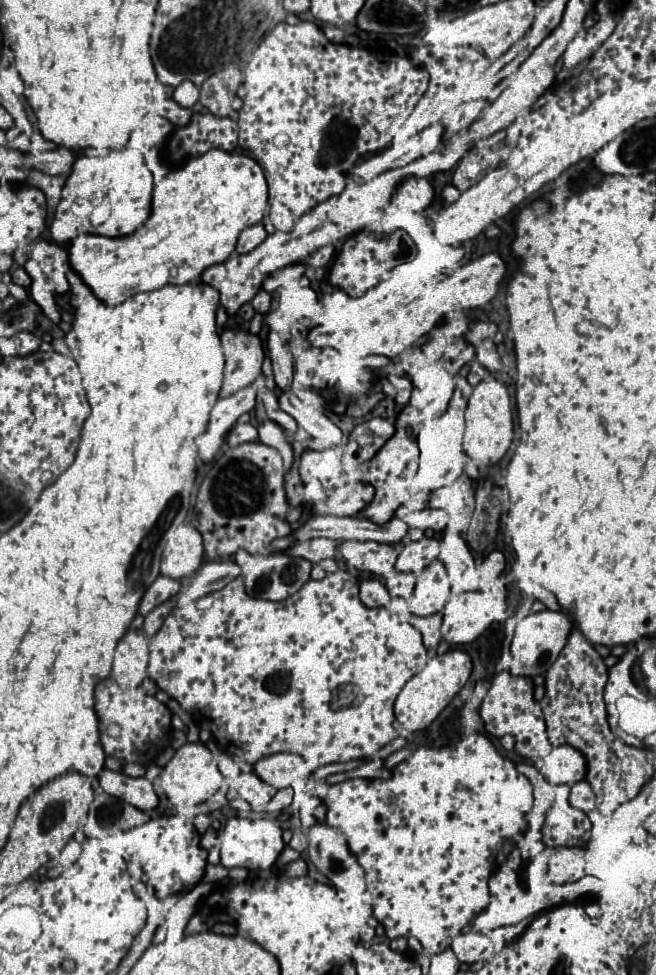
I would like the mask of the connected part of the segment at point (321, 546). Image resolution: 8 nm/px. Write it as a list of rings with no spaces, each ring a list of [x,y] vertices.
[[[311,539],[311,541],[297,543],[297,545],[289,547],[285,553],[291,557],[307,559],[311,563],[319,563],[321,559],[335,557],[337,555],[335,547],[337,547],[337,541],[333,541],[333,539]]]

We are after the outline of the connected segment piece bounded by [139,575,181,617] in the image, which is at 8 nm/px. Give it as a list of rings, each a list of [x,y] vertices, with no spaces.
[[[159,575],[145,591],[141,603],[139,603],[139,613],[145,617],[153,607],[157,607],[159,603],[167,601],[171,595],[175,595],[177,591],[181,589],[179,581],[171,579],[171,577],[165,577],[165,575]]]

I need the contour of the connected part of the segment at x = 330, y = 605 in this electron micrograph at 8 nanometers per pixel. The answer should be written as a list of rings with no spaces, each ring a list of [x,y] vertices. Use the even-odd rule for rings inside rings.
[[[335,571],[327,573],[321,581],[309,579],[295,595],[283,599],[283,601],[265,601],[265,599],[253,599],[243,591],[243,579],[231,581],[225,589],[215,591],[205,597],[198,599],[191,607],[175,607],[171,615],[165,619],[163,627],[149,639],[149,677],[157,681],[157,685],[167,691],[171,697],[175,697],[183,709],[187,709],[191,715],[201,719],[201,725],[209,729],[215,739],[221,745],[233,745],[239,749],[241,757],[255,765],[259,759],[279,753],[279,751],[289,751],[301,755],[305,761],[315,761],[319,759],[321,765],[325,763],[347,763],[353,759],[363,759],[371,757],[377,753],[379,747],[387,745],[389,741],[397,739],[403,731],[403,725],[395,719],[393,713],[393,703],[403,689],[403,685],[419,673],[427,665],[427,647],[423,647],[423,637],[411,623],[401,621],[401,617],[387,607],[377,607],[369,609],[359,601],[359,583],[357,579],[347,573],[347,571]]]

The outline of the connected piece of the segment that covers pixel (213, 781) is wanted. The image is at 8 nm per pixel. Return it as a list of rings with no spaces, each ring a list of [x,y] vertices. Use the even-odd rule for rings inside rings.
[[[185,743],[183,747],[177,749],[175,757],[165,765],[161,773],[161,785],[165,795],[169,797],[171,803],[175,805],[197,805],[207,801],[219,787],[221,787],[221,773],[217,765],[213,763],[211,751],[207,749],[205,743]]]

